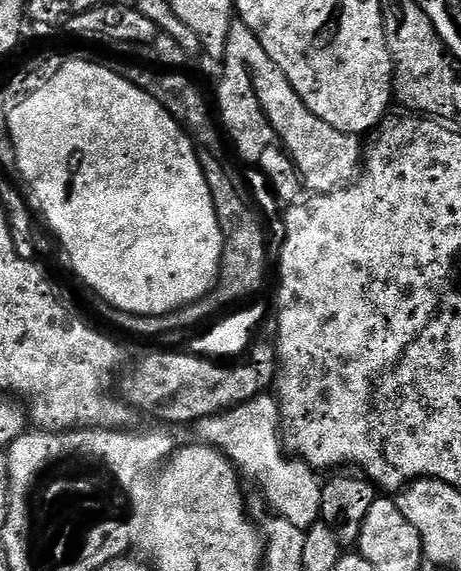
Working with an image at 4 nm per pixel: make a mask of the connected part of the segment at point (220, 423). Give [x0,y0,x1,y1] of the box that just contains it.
[195,393,322,531]

